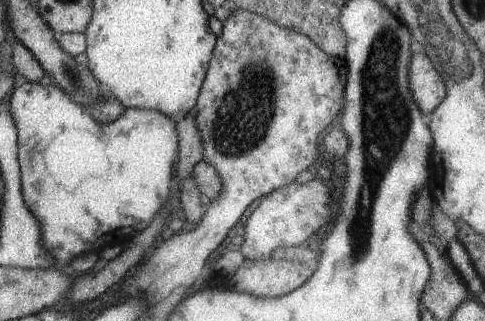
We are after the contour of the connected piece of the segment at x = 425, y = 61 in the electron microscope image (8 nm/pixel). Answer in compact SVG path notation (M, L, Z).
M425 53L410 55L408 86L422 114L431 113L446 94L440 75Z

